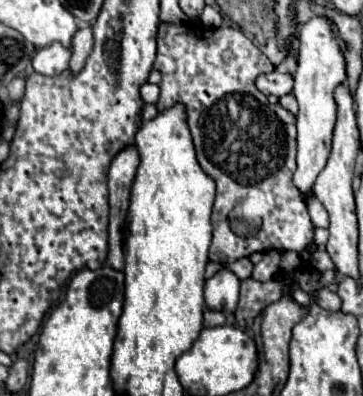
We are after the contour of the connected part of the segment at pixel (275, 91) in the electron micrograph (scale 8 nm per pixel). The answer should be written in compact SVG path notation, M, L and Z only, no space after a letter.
M266 73L266 75L258 75L256 79L256 87L258 91L262 91L264 95L274 95L274 97L282 97L286 93L292 91L292 77L288 73Z

